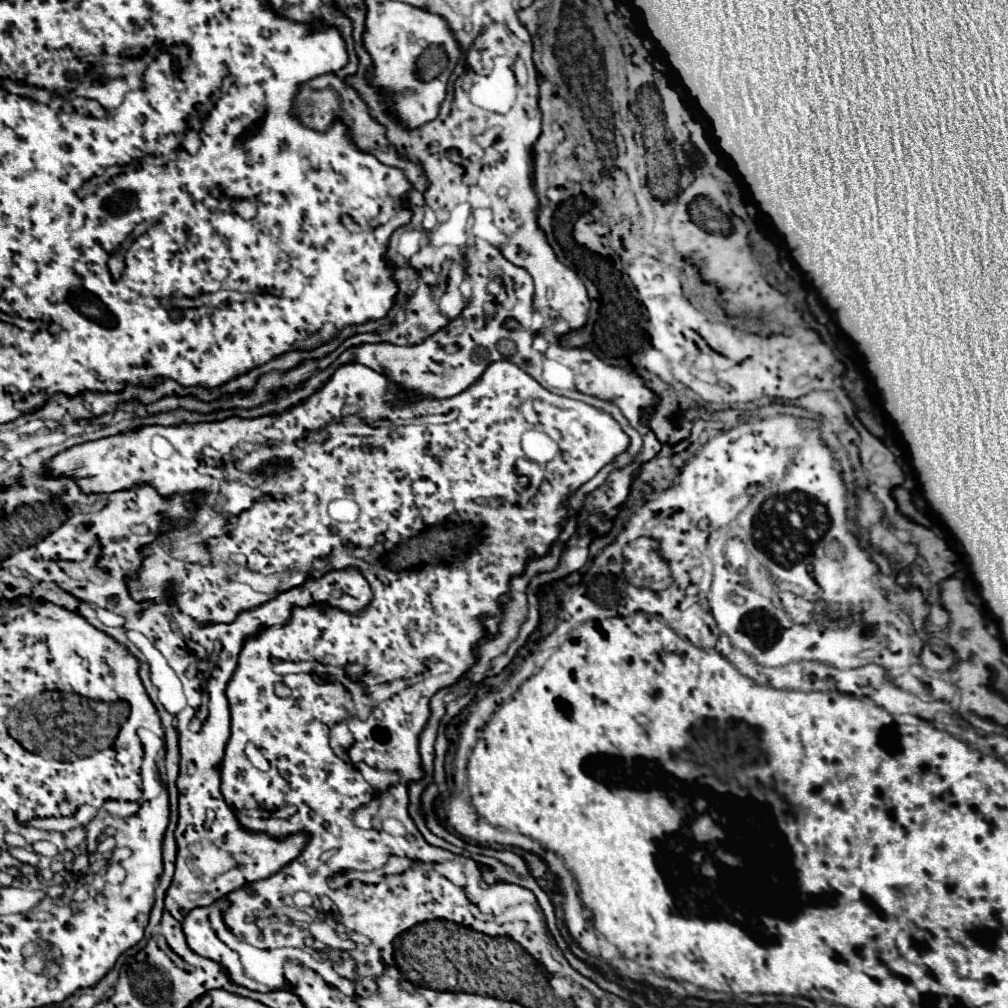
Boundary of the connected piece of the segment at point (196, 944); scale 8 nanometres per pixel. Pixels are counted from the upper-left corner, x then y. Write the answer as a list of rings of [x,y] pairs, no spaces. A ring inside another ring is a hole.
[[[211,906],[205,907],[205,914],[201,914],[201,908],[195,908],[191,912],[187,912],[187,918],[183,918],[183,934],[185,934],[185,940],[187,940],[187,946],[203,956],[203,958],[209,958],[213,962],[219,962],[225,972],[227,972],[227,978],[231,978],[231,982],[235,982],[237,986],[243,986],[243,988],[249,988],[249,990],[261,990],[261,984],[257,984],[255,980],[249,980],[245,978],[243,970],[241,970],[241,962],[239,962],[239,956],[227,948],[217,936],[215,932],[211,930],[211,925],[208,919]]]

